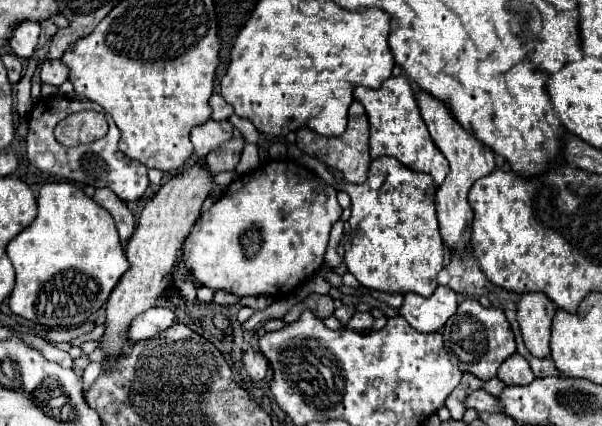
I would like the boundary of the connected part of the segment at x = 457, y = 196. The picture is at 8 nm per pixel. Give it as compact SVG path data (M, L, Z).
M419 90L417 100L419 100L419 108L421 108L423 120L429 128L433 142L437 144L437 148L443 152L443 156L449 160L449 166L451 166L451 172L447 174L445 182L437 188L435 202L437 202L441 238L449 246L451 252L457 252L461 256L463 252L467 252L467 246L469 246L469 240L471 240L471 224L473 224L473 210L469 206L467 194L469 194L469 188L473 186L475 180L479 180L481 176L487 176L489 172L493 172L497 168L495 166L495 154L493 154L491 148L481 144L473 134L465 132L453 120L449 108L441 100L435 100L433 96L429 96L427 92L421 92L421 90Z

